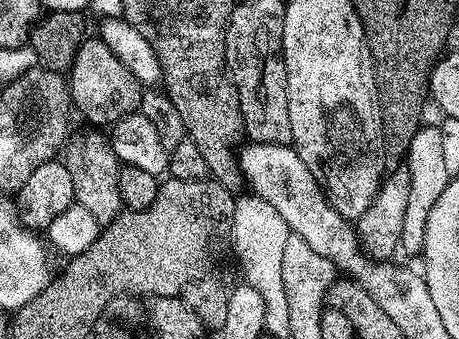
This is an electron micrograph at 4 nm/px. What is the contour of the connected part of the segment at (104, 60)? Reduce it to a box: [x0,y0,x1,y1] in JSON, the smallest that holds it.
[67,37,143,129]

